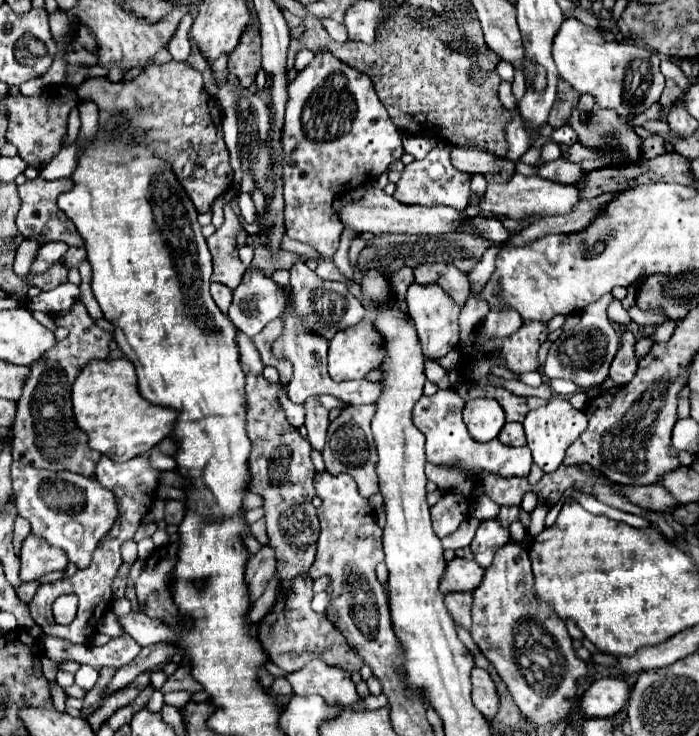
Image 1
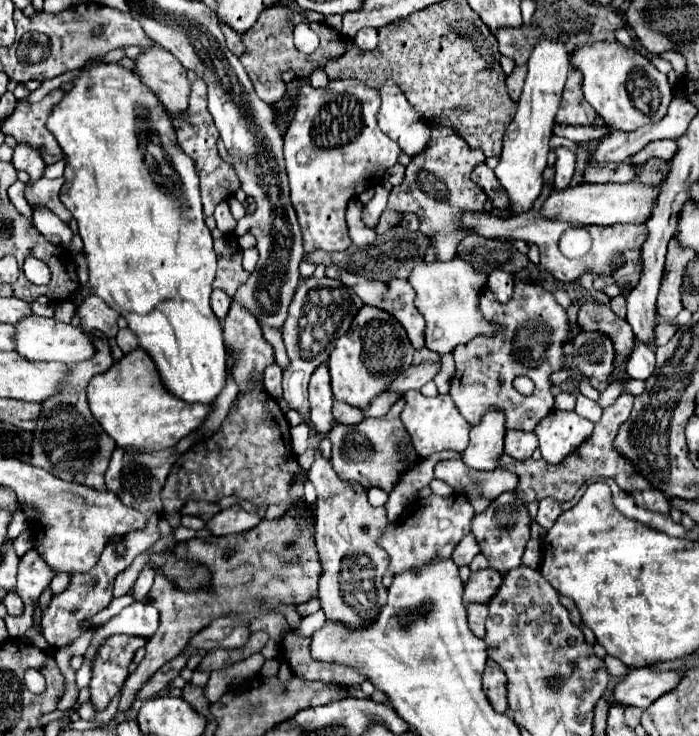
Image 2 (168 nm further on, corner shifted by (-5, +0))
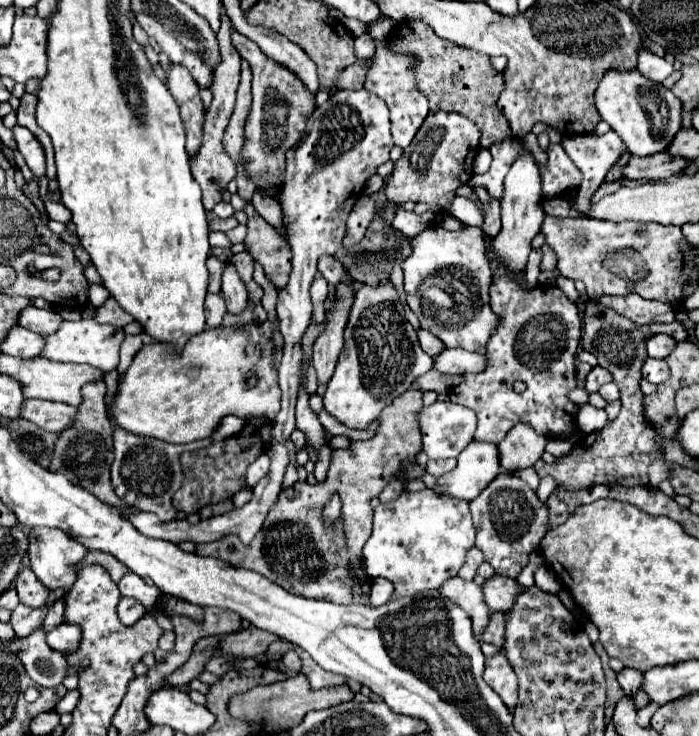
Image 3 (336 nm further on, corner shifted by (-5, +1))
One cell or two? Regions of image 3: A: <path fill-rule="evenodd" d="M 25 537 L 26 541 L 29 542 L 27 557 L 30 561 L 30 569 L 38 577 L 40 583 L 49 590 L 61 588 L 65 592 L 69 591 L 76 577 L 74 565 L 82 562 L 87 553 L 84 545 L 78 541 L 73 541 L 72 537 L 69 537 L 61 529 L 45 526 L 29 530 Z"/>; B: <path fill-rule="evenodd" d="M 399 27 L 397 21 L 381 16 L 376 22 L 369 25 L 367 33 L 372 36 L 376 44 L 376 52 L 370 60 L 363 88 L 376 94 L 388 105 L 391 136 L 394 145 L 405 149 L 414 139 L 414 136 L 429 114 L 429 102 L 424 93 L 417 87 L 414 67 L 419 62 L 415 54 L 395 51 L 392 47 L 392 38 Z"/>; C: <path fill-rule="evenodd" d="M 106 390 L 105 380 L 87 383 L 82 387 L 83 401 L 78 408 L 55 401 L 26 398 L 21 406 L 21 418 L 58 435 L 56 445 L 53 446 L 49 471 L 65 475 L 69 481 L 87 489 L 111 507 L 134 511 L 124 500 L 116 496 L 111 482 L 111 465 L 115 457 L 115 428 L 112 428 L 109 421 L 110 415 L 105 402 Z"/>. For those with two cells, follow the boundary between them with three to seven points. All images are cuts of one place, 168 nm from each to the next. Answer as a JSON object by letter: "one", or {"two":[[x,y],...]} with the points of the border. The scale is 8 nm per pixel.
{"A":"one","B":"one","C":{"two":[[77,408],[72,424],[58,435]]}}

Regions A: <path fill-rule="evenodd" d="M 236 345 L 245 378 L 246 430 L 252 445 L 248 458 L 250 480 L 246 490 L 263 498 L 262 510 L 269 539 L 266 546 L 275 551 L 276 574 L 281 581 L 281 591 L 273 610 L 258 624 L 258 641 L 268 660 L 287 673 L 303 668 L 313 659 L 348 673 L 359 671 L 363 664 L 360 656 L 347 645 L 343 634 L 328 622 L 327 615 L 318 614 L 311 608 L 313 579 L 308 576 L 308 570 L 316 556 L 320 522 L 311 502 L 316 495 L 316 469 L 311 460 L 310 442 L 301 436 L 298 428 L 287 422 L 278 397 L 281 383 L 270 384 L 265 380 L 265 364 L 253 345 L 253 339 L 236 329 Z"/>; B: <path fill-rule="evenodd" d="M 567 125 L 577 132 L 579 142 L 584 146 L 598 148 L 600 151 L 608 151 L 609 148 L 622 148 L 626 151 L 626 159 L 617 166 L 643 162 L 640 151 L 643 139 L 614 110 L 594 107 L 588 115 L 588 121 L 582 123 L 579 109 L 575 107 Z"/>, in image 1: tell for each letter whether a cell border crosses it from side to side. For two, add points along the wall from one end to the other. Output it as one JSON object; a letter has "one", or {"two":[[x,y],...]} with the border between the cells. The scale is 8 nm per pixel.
{"A":{"two":[[307,573],[305,572],[297,576],[290,585],[281,586]]},"B":"one"}

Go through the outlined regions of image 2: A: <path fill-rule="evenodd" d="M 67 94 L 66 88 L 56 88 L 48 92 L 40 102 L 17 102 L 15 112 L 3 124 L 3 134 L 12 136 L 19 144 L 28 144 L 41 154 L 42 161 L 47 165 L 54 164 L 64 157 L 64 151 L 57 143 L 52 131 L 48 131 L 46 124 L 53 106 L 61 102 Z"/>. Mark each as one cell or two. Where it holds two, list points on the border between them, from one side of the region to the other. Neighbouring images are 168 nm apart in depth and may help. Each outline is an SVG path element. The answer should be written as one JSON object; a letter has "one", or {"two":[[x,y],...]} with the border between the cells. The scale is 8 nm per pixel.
{"A":"one"}

